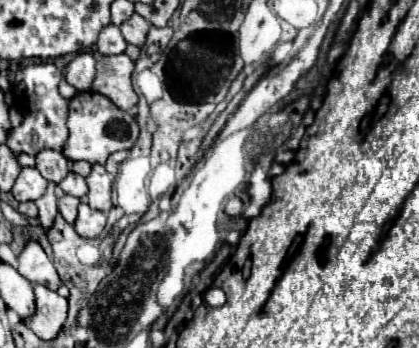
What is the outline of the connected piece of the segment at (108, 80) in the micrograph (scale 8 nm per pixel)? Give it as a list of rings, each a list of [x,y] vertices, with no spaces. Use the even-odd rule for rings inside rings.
[[[100,55],[96,61],[96,75],[90,91],[106,95],[114,105],[128,111],[138,103],[138,95],[132,89],[130,75],[134,61],[126,55]]]

